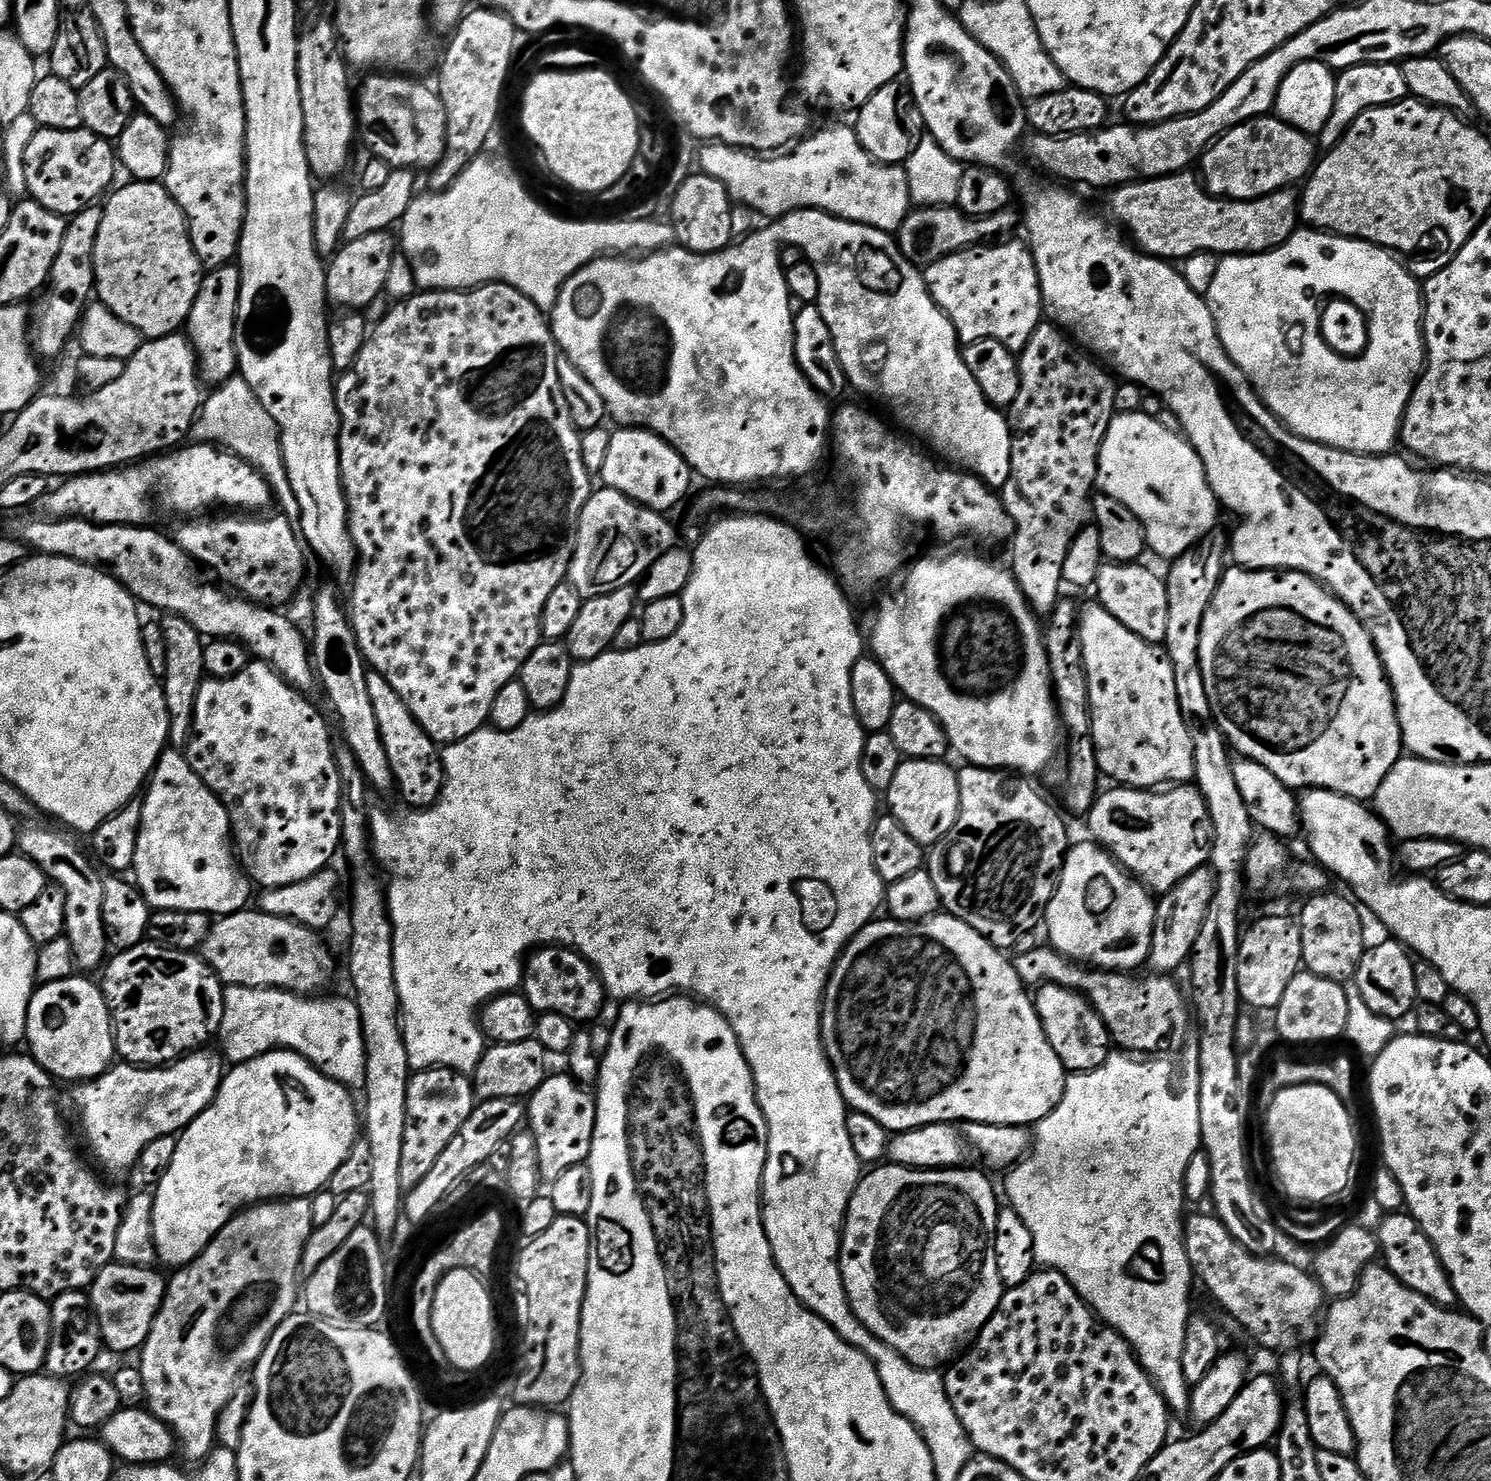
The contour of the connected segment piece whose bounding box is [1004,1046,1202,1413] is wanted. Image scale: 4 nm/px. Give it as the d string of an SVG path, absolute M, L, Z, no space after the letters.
M1196 1046L1187 1048L1183 1049L1185 1052L1180 1065L1171 1064L1168 1058L1137 1058L1135 1055L1116 1050L1106 1062L1102 1062L1102 1066L1098 1066L1098 1070L1071 1073L1064 1081L1062 1102L1058 1102L1056 1109L1046 1114L1046 1118L1042 1118L1039 1124L1035 1125L1034 1139L1028 1155L1005 1175L1009 1176L1004 1180L1004 1192L1008 1195L1007 1203L1016 1211L1018 1218L1026 1222L1026 1227L1030 1229L1030 1238L1034 1238L1037 1265L1061 1272L1097 1317L1109 1328L1113 1328L1127 1344L1132 1345L1136 1359L1156 1381L1156 1389L1173 1413L1187 1413L1190 1408L1190 1385L1182 1374L1182 1346L1186 1346L1186 1326L1190 1315L1188 1307L1192 1304L1194 1273L1184 1245L1184 1179L1186 1166L1190 1166L1190 1158L1194 1158L1194 1154L1202 1148L1200 1050Z

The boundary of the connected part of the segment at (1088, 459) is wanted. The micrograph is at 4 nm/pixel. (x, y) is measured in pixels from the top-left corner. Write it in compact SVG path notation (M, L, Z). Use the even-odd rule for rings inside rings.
M1042 322L1036 327L1034 334L1030 334L1030 342L1026 342L1018 359L1018 398L1014 398L1011 408L1006 412L1008 426L1012 429L1012 477L1002 490L1004 511L1014 529L1010 568L1020 581L1020 587L1028 597L1029 604L1037 613L1048 614L1062 599L1060 583L1063 580L1072 588L1091 589L1096 583L1101 566L1106 563L1100 531L1095 526L1084 528L1084 523L1087 520L1089 523L1092 511L1100 447L1106 438L1106 430L1112 417L1117 415L1114 406L1117 381L1112 380L1113 373L1103 363L1097 362L1087 351L1077 347L1052 322Z

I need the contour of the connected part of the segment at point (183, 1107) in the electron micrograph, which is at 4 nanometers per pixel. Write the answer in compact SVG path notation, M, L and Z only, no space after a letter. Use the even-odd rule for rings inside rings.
M208 1051L190 1052L167 1066L137 1066L120 1062L103 1072L97 1080L75 1085L76 1093L73 1094L72 1100L76 1103L77 1114L80 1115L80 1128L84 1131L85 1140L83 1143L86 1148L88 1143L87 1151L90 1156L92 1151L93 1156L91 1159L105 1173L128 1172L131 1168L133 1171L140 1163L142 1150L146 1150L146 1146L150 1146L154 1138L176 1136L183 1132L190 1122L194 1122L198 1114L202 1114L212 1105L212 1099L218 1094L220 1083L224 1081L226 1061L219 1051Z

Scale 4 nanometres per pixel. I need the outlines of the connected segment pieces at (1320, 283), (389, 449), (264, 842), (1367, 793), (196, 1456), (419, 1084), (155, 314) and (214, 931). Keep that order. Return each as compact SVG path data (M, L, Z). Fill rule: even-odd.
M1307 226L1297 230L1285 244L1271 248L1268 252L1224 258L1221 259L1220 265L1218 265L1218 260L1220 258L1217 253L1196 253L1183 261L1182 271L1187 284L1196 293L1206 295L1222 346L1228 351L1232 361L1246 374L1246 378L1256 389L1257 396L1264 401L1266 407L1281 422L1287 424L1291 432L1297 432L1304 440L1313 440L1343 452L1357 452L1360 456L1383 456L1391 453L1395 449L1392 447L1400 440L1400 428L1404 425L1404 415L1408 409L1408 403L1414 394L1416 383L1420 381L1420 375L1424 372L1426 363L1424 342L1412 340L1410 342L1412 346L1392 346L1392 286L1396 286L1396 280L1398 280L1398 286L1406 288L1406 284L1415 282L1417 277L1413 276L1387 248L1380 248L1377 244L1371 244L1365 240L1355 240L1349 236L1334 236L1330 232L1313 230ZM1392 350L1414 352L1412 358L1408 354L1402 354L1402 372L1392 372Z
M482 284L479 288L467 290L420 290L409 300L393 303L391 307L392 309L381 318L380 325L377 328L375 325L369 331L368 340L362 346L362 354L358 354L354 366L350 366L350 370L335 381L336 405L340 411L340 473L344 479L344 494L348 498L348 527L352 530L358 557L356 571L350 581L352 597L346 600L346 611L369 669L382 674L382 678L386 678L386 682L390 682L390 686L398 690L398 698L406 702L410 714L414 714L422 730L426 730L428 737L436 741L437 745L443 746L474 734L491 721L494 698L498 698L498 690L502 690L506 682L519 677L526 658L530 658L530 654L534 654L534 650L542 642L542 612L546 610L550 594L568 579L568 567L574 558L578 542L580 515L592 496L594 480L588 475L586 462L582 462L581 429L577 428L574 418L570 418L570 406L566 406L566 394L562 394L562 382L558 382L558 349L556 339L552 337L549 317L541 312L538 306L534 306L534 302L526 298L526 294L514 290L514 286Z
M253 659L239 674L234 674L234 678L206 678L198 690L198 702L194 710L194 722L192 723L192 738L186 745L186 755L190 766L210 786L210 790L226 806L228 817L232 823L232 839L234 847L238 853L241 868L244 869L249 880L257 889L265 890L290 886L291 883L300 883L304 879L318 874L327 869L332 864L336 852L341 851L342 841L342 818L340 817L340 771L336 765L337 749L332 748L332 736L328 733L328 724L324 721L324 716L311 704L309 697L292 688L268 664L263 660Z
M1229 567L1220 579L1218 590L1202 622L1200 665L1212 713L1216 715L1218 726L1228 739L1229 745L1235 751L1237 748L1240 751L1237 753L1243 759L1266 766L1266 770L1270 770L1270 774L1274 774L1274 778L1281 780L1287 788L1293 790L1325 788L1331 792L1341 792L1343 796L1353 796L1361 802L1368 802L1375 797L1378 786L1382 786L1382 778L1390 774L1390 770L1400 761L1405 751L1400 718L1396 713L1396 695L1392 692L1392 683L1388 681L1388 672L1380 660L1372 635L1368 633L1363 622L1333 592L1328 591L1320 581L1315 580L1313 576L1307 576L1305 572Z
M277 1198L271 1202L254 1204L238 1213L213 1238L210 1246L206 1246L206 1250L202 1250L202 1254L198 1254L198 1258L194 1258L194 1262L190 1262L185 1268L177 1268L171 1273L172 1280L170 1276L164 1289L164 1301L154 1318L154 1326L150 1326L150 1334L146 1338L144 1347L139 1349L138 1357L140 1356L140 1361L138 1361L138 1367L142 1374L144 1398L148 1411L153 1412L162 1422L166 1422L168 1429L176 1435L179 1451L181 1453L184 1451L186 1459L196 1460L195 1462L203 1462L208 1459L213 1448L217 1447L216 1427L218 1426L218 1418L222 1414L222 1410L226 1410L226 1406L237 1395L236 1383L239 1382L240 1375L247 1368L248 1371L255 1369L256 1364L260 1361L261 1354L266 1350L266 1346L274 1334L274 1330L278 1330L278 1326L282 1326L282 1322L286 1322L286 1318L297 1311L296 1300L298 1304L302 1296L300 1263L304 1257L306 1242L310 1238L313 1227L311 1199Z
M427 1068L413 1075L406 1094L406 1130L402 1143L401 1186L404 1190L418 1186L418 1182L430 1174L434 1162L438 1162L442 1150L450 1146L454 1134L462 1130L462 1122L470 1118L477 1103L472 1081L463 1072L455 1072L452 1068Z
M141 182L129 183L125 188L118 189L119 187L117 187L102 204L104 210L102 214L102 227L98 229L98 242L94 242L95 295L98 297L99 303L104 304L110 310L114 310L114 314L118 314L118 318L122 318L124 322L130 322L130 326L134 326L140 332L141 337L147 338L148 340L157 340L163 336L175 336L187 325L190 310L194 310L194 298L198 298L200 283L204 281L202 265L198 254L194 254L194 246L190 242L188 220L182 214L178 202L174 202L171 194L164 189L163 183L156 182L151 186Z
M245 910L221 916L213 923L204 942L202 958L225 986L283 988L285 992L320 994L336 976L336 960L322 937L319 931L312 931L296 920Z

